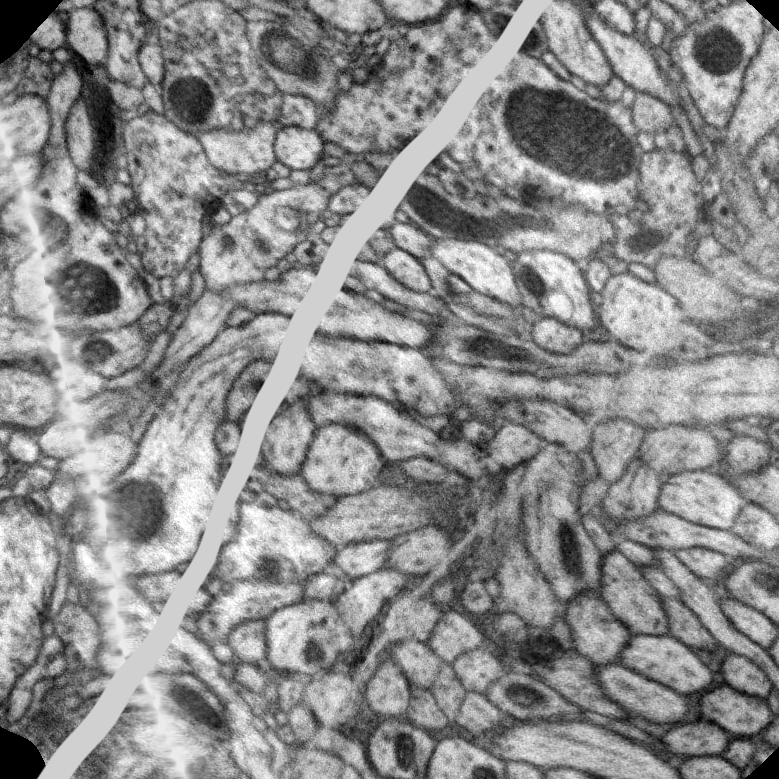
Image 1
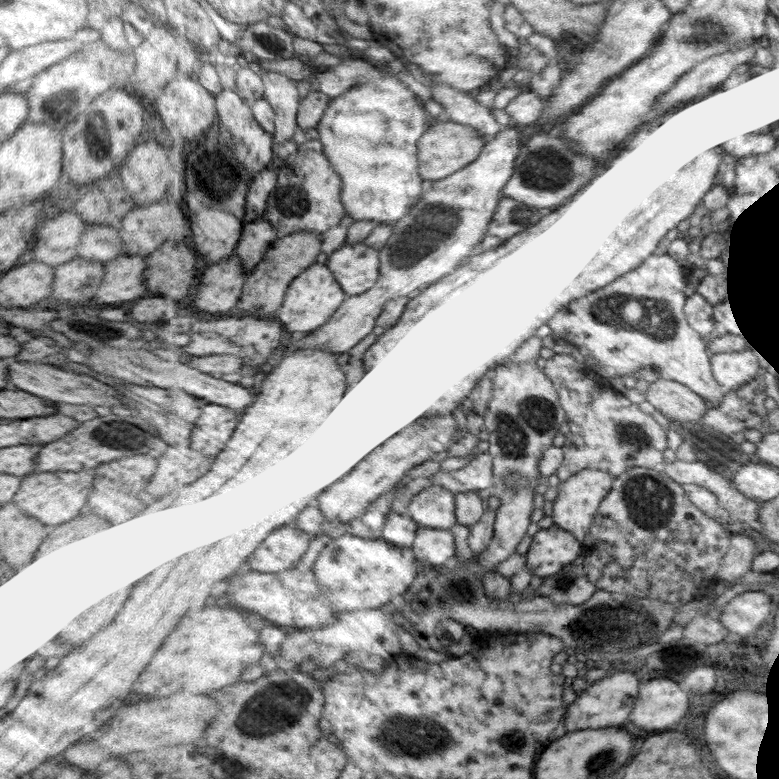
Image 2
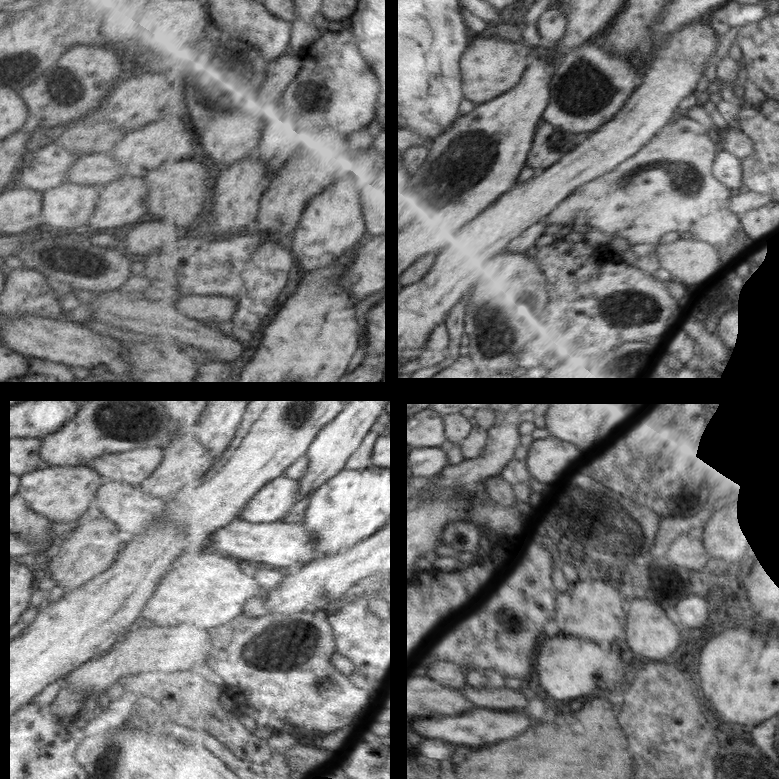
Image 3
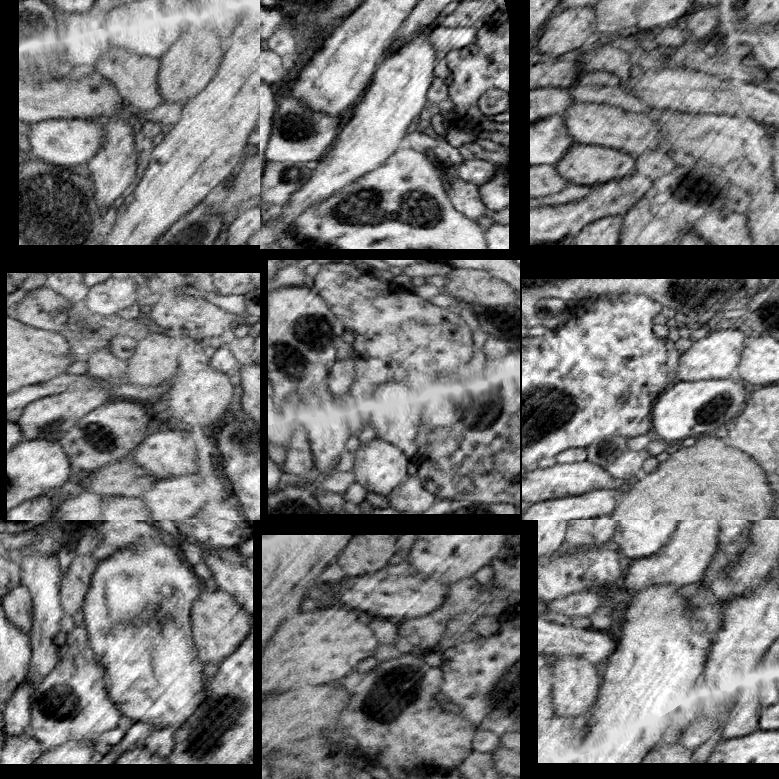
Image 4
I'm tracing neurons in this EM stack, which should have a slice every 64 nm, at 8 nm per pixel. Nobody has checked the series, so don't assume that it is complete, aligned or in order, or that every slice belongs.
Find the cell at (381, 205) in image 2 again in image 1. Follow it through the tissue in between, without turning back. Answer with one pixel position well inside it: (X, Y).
(144, 519)

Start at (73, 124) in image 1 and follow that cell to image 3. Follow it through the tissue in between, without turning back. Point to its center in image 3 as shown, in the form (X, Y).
(694, 261)

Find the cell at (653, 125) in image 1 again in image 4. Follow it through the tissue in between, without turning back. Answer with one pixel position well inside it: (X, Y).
(511, 763)

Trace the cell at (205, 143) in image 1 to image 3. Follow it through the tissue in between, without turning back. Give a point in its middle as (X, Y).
(575, 416)

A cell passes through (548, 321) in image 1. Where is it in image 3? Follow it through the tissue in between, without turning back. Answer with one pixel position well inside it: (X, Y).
(274, 502)

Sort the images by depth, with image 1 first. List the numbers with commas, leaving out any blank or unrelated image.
1, 4, 2, 3

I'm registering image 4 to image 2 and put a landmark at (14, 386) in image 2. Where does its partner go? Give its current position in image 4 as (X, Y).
(582, 144)

